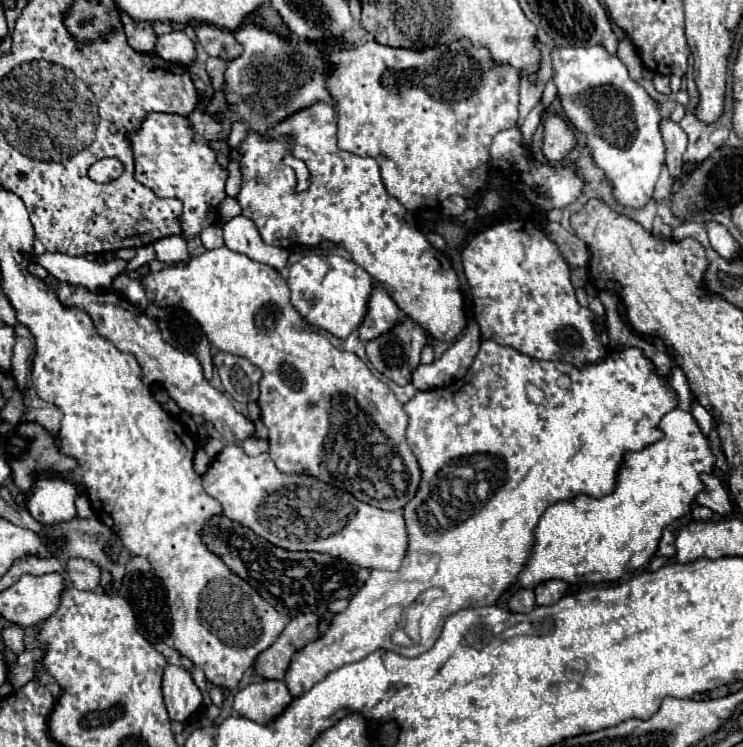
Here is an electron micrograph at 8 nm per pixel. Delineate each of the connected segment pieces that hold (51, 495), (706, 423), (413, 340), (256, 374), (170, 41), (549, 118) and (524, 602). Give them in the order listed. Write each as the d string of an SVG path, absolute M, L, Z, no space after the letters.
M41 474L35 482L27 508L40 523L62 523L76 517L74 499L74 483Z
M694 399L692 403L692 411L691 411L693 417L696 419L700 431L704 433L704 435L708 435L708 433L711 432L712 427L714 425L714 419L712 417L712 414L709 413L708 410L704 409L702 405L696 399Z
M402 317L390 331L382 333L380 337L366 343L366 355L370 363L388 379L392 379L398 385L406 385L412 381L412 371L420 365L420 353L424 345L430 345L432 337L428 331L424 331L418 323L414 323L410 317Z
M216 353L214 355L214 365L218 369L218 375L222 379L222 385L226 393L240 403L250 403L258 401L260 395L260 379L262 371L252 365L248 359L232 355L232 353Z
M172 31L168 35L158 37L156 55L160 55L164 61L188 67L196 61L196 47L184 31Z
M550 111L542 113L542 125L544 125L544 157L550 163L562 161L576 147L574 131L570 129L562 115Z
M520 589L516 591L510 601L508 601L508 609L512 613L530 613L534 609L534 591L532 589Z

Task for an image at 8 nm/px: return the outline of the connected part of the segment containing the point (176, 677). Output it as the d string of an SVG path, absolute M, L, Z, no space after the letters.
M168 665L164 669L162 691L172 721L186 721L202 705L200 689L194 685L190 673L182 667Z

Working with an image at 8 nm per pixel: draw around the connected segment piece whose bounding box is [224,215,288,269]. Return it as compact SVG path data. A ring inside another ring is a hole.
M244 215L232 217L224 225L224 245L236 253L242 253L242 255L246 255L258 263L270 265L274 269L282 269L288 261L288 251L266 245L262 241L256 225Z

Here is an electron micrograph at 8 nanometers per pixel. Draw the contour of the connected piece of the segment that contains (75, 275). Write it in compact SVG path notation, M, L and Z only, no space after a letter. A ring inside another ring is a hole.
M46 253L42 257L34 257L34 263L42 265L58 281L68 285L82 285L92 293L112 289L114 277L124 273L128 267L128 261L122 259L96 263L88 261L86 257L72 257L64 253Z

